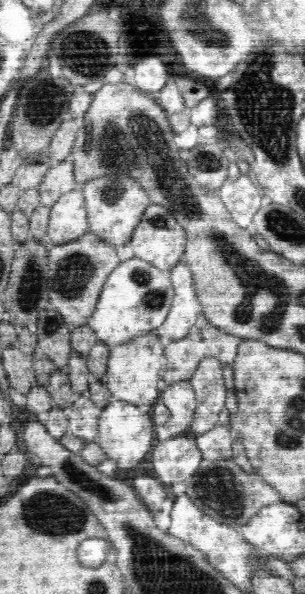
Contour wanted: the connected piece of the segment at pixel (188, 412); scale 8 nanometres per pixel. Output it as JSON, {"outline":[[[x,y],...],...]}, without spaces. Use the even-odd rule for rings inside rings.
{"outline":[[[182,381],[170,386],[162,386],[160,402],[170,410],[170,417],[166,425],[156,426],[155,435],[159,442],[167,441],[179,436],[195,436],[190,434],[192,419],[196,411],[197,402],[195,399],[194,389],[189,381]]]}

